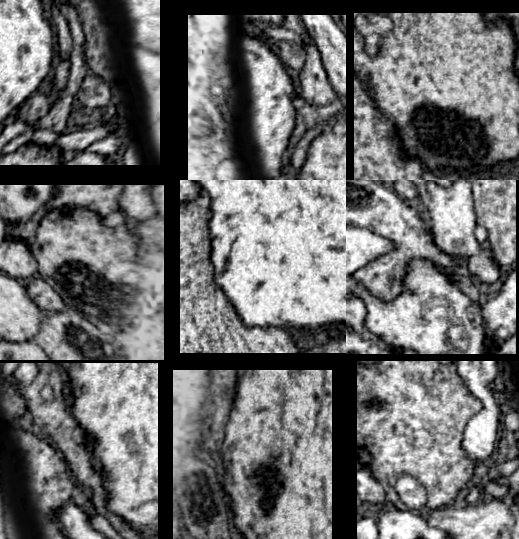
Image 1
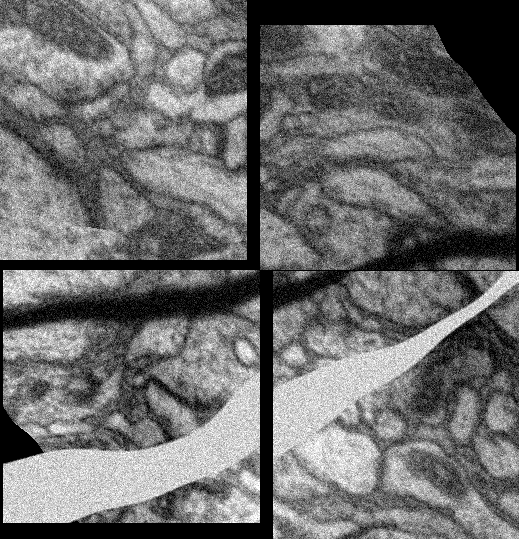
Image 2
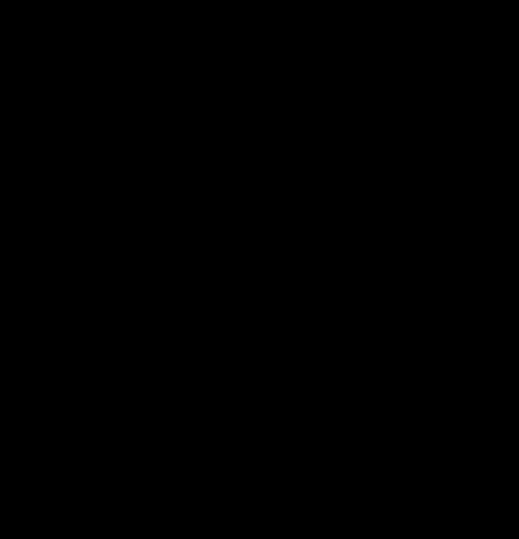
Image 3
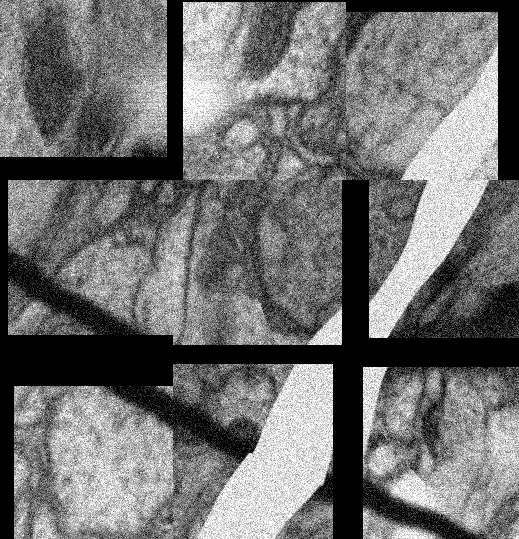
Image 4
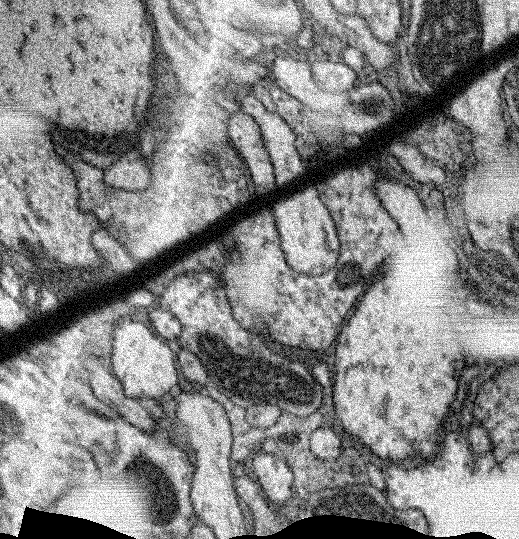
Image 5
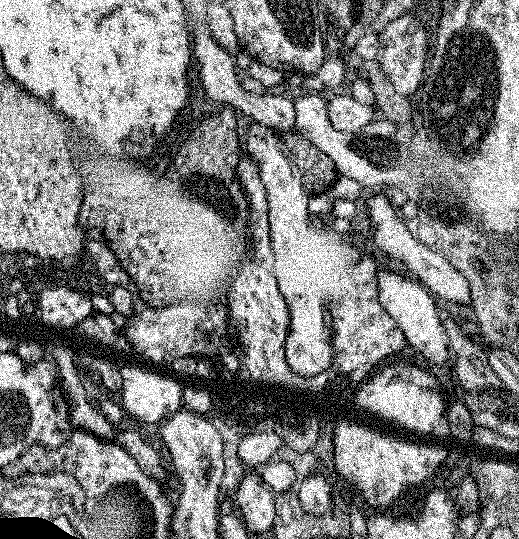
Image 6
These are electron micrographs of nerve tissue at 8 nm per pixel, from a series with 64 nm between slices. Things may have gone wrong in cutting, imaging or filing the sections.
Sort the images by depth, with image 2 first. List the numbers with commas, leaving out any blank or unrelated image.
2, 6, 5, 4, 1

